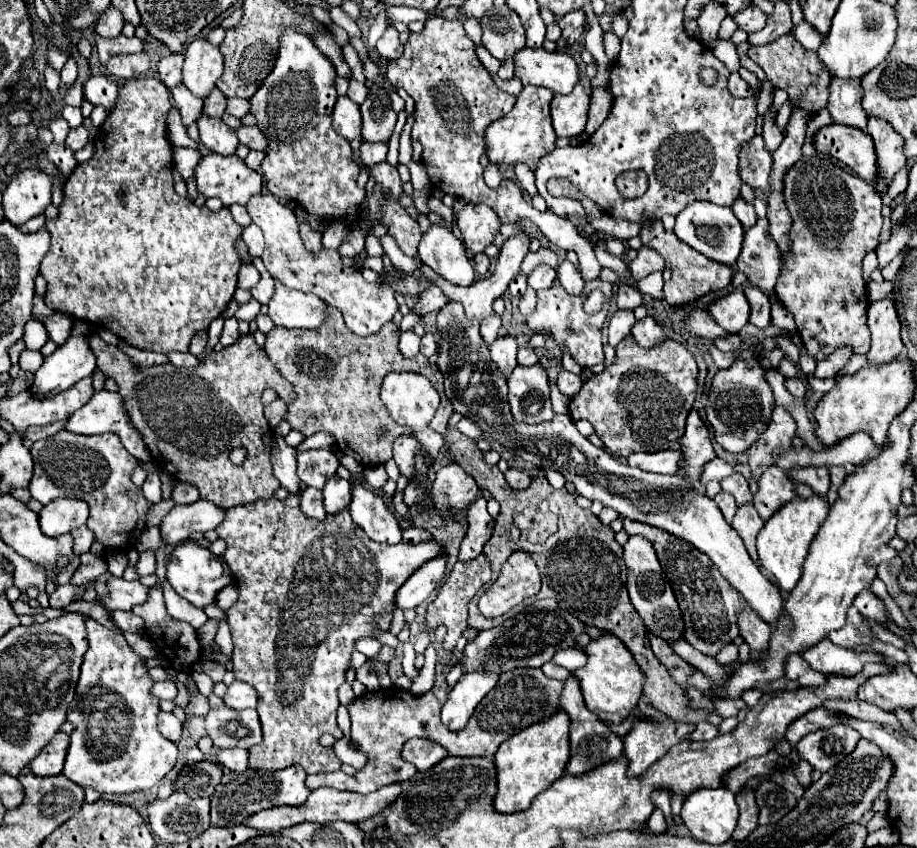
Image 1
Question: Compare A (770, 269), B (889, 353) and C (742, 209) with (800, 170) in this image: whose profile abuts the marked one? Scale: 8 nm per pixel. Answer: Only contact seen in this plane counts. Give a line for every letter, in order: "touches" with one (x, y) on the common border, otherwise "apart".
A: touches (779, 273)
B: touches (868, 328)
C: apart

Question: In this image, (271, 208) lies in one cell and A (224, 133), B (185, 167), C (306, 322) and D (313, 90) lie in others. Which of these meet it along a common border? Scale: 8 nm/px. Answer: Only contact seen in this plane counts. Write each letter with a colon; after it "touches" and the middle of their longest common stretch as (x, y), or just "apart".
A: apart
B: apart
C: touches (302, 292)
D: touches (275, 196)

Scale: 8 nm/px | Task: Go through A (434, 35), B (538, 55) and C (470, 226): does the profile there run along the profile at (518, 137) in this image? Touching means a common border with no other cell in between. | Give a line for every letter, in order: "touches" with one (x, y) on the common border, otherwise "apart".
A: touches (494, 121)
B: touches (541, 87)
C: apart

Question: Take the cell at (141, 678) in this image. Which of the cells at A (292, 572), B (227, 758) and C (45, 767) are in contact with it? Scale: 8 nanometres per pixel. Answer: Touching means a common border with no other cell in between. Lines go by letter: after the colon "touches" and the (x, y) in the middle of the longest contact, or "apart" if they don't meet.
A: apart
B: apart
C: touches (65, 754)

